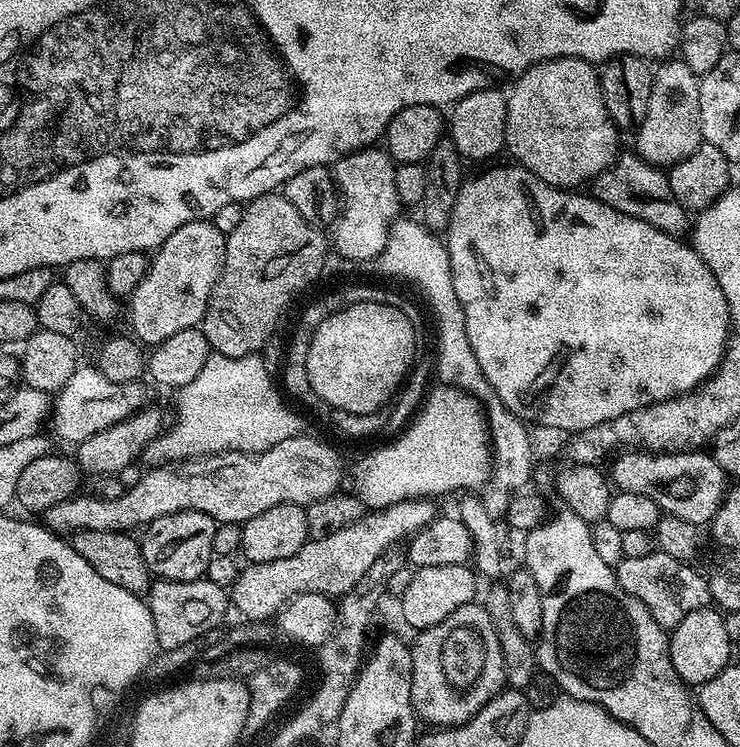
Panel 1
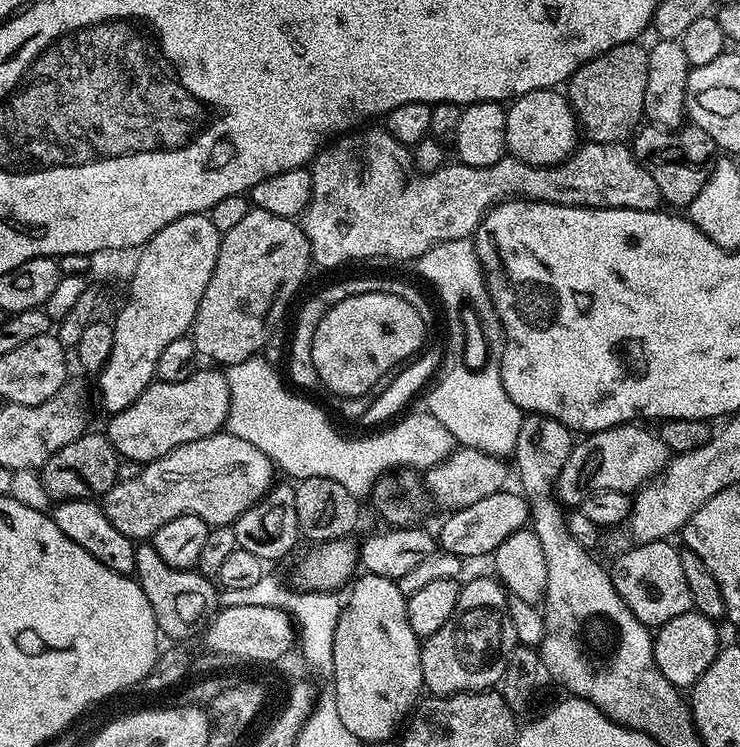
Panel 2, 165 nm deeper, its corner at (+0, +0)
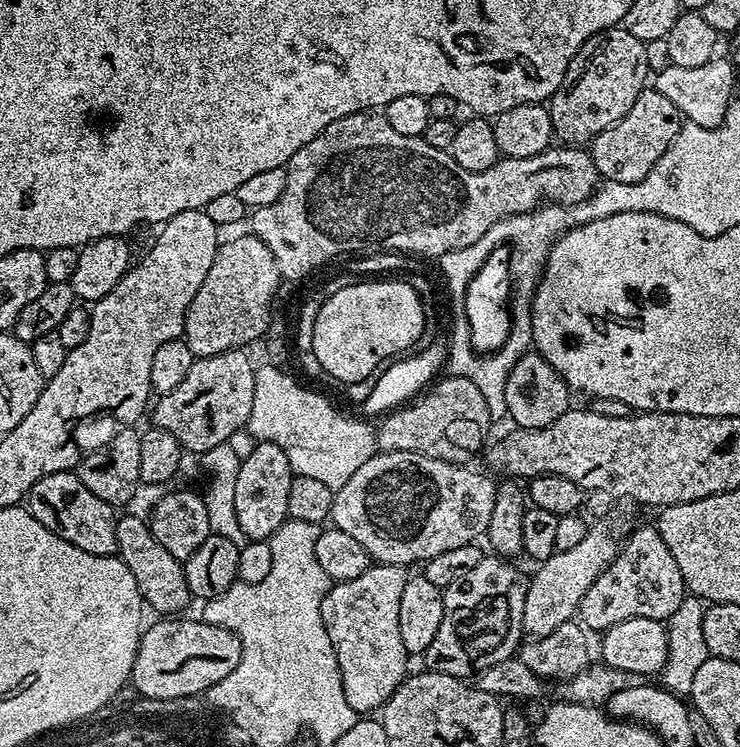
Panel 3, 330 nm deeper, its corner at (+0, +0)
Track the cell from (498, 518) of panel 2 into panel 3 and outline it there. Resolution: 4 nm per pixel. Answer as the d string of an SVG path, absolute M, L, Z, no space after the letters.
M376 562L358 574L358 578L333 583L324 596L320 613L328 631L330 646L334 646L334 654L338 658L346 702L350 702L357 714L372 714L375 708L376 711L383 709L397 686L409 675L410 653L402 644L402 630L398 630L398 600L402 598L402 590L409 578L410 572L405 566Z

